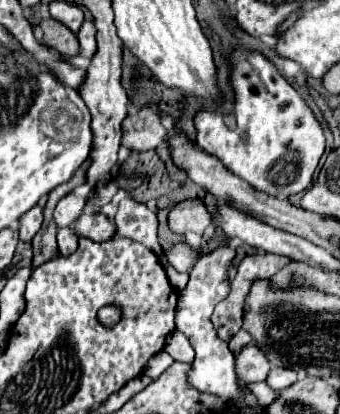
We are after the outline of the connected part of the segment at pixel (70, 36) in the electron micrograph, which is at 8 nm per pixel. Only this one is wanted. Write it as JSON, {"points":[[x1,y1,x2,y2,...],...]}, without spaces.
{"points":[[45,18,45,20,41,20,39,28,43,32,43,42,49,48,57,50,59,54,63,54,67,58,73,58,79,52,77,36,69,28,65,28,61,22,57,22,53,18]]}

